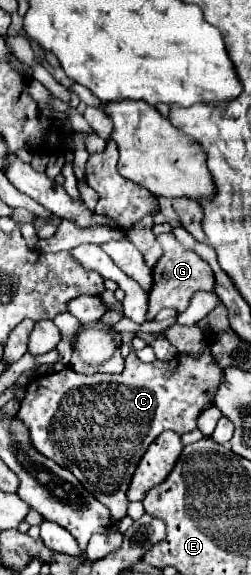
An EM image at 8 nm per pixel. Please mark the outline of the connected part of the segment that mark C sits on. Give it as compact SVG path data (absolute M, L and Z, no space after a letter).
M205 346L199 356L179 352L169 362L155 360L151 364L141 362L135 352L131 352L121 374L85 376L73 372L71 368L63 368L61 372L35 378L27 388L27 396L21 402L17 418L27 426L35 450L41 454L53 454L53 460L73 472L75 478L111 510L111 516L119 520L127 514L127 488L147 446L165 430L179 434L195 430L199 414L213 406L215 390L219 388L221 378L223 370L213 360L209 346Z

